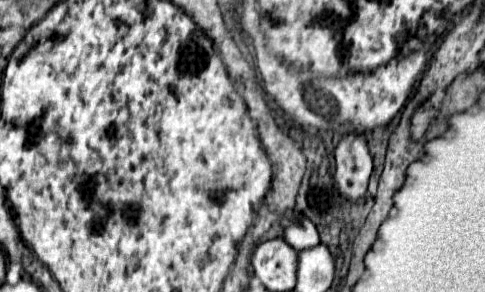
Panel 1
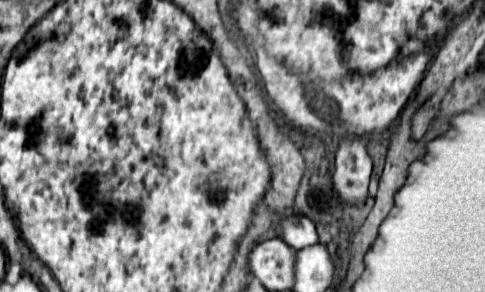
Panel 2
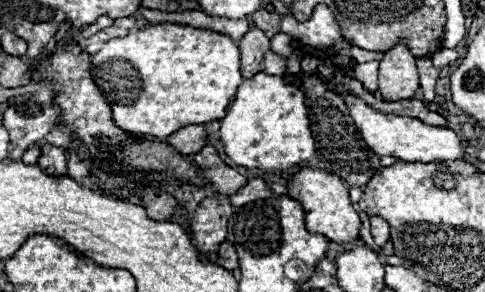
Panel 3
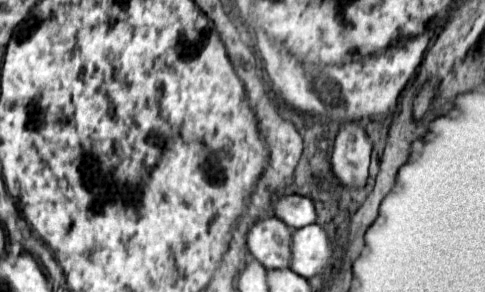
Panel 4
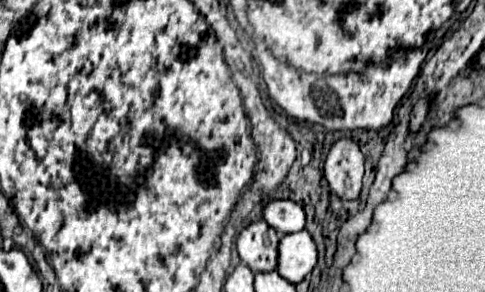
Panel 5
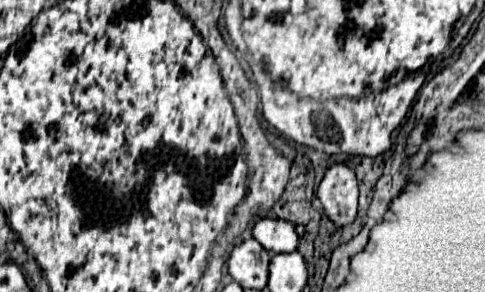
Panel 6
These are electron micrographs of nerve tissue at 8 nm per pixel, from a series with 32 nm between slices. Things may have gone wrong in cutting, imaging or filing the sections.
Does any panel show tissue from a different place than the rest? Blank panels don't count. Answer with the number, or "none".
3

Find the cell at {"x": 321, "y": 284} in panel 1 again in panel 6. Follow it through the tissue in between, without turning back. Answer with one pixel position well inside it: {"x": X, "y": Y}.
{"x": 287, "y": 275}

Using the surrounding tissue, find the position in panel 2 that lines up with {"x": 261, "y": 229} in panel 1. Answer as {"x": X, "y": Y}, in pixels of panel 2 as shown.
{"x": 261, "y": 229}

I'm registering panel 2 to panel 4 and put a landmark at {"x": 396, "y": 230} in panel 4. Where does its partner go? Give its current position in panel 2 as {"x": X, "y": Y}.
{"x": 396, "y": 250}

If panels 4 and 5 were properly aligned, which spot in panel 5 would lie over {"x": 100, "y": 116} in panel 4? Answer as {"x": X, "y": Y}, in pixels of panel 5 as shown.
{"x": 96, "y": 115}

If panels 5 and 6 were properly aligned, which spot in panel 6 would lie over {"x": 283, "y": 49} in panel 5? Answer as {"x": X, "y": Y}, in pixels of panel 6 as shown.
{"x": 281, "y": 69}

